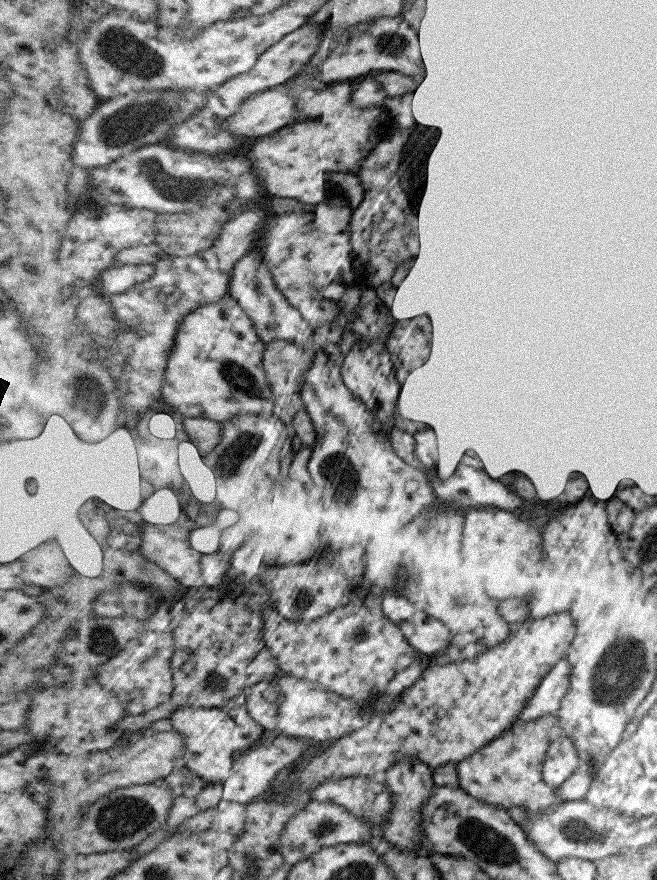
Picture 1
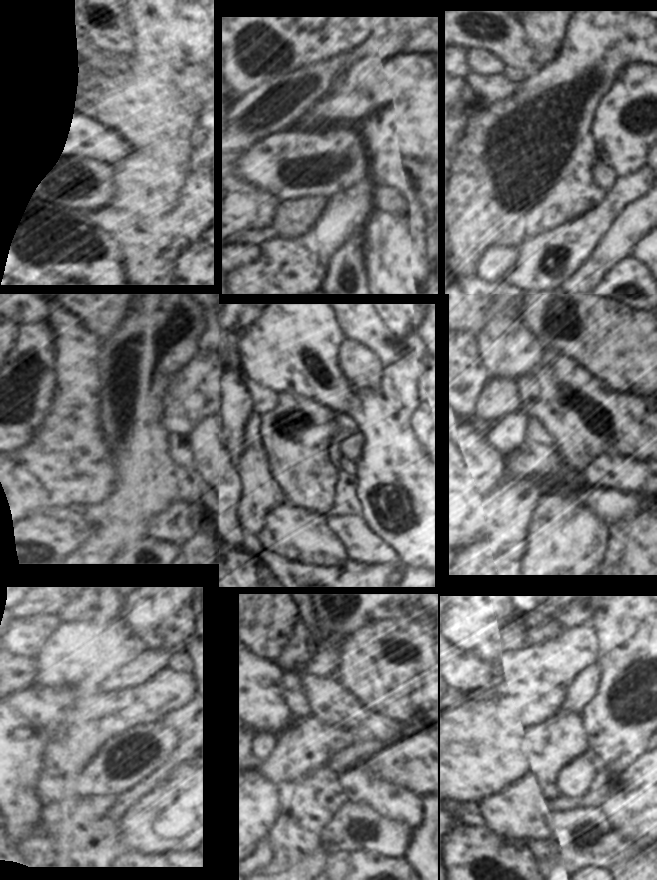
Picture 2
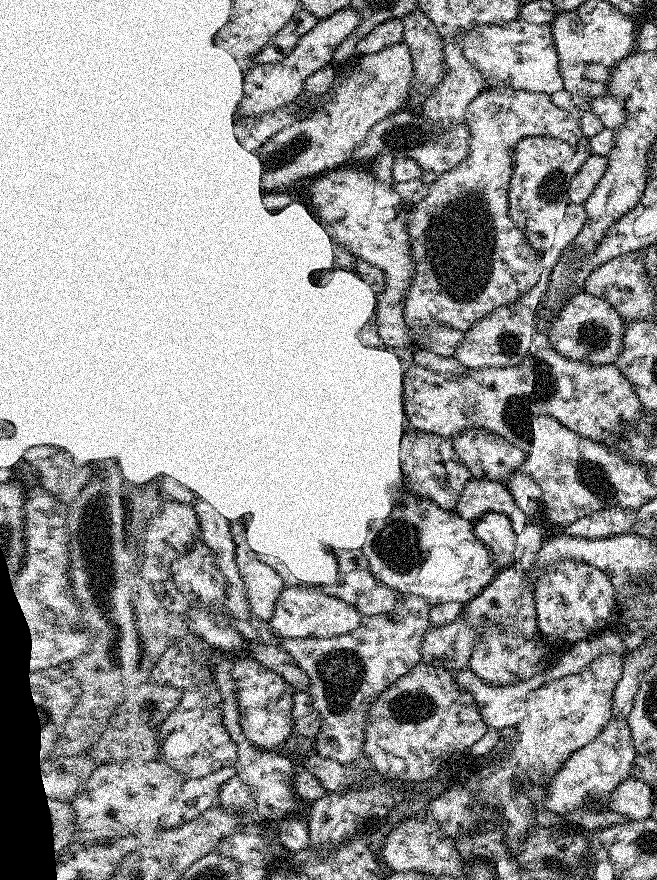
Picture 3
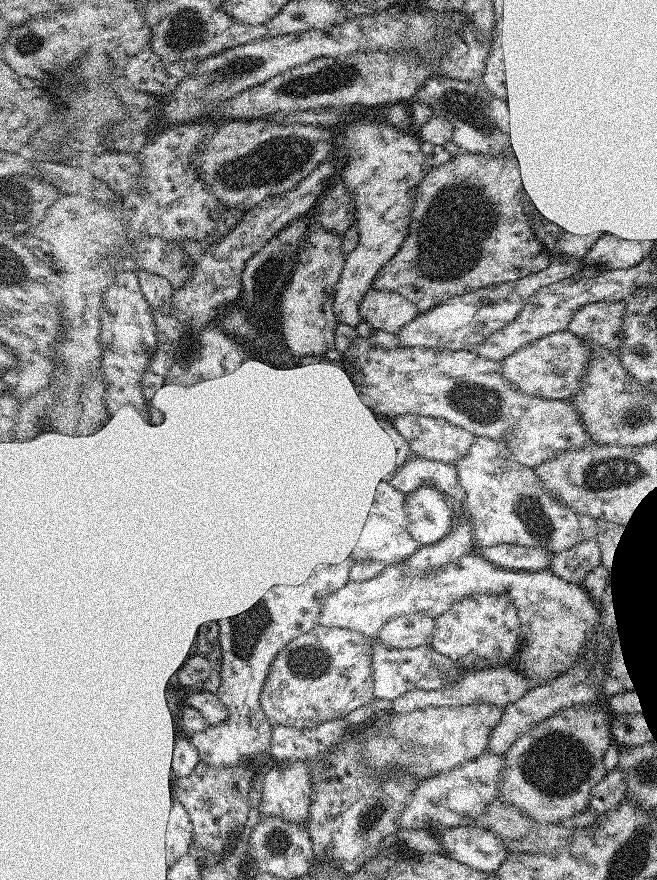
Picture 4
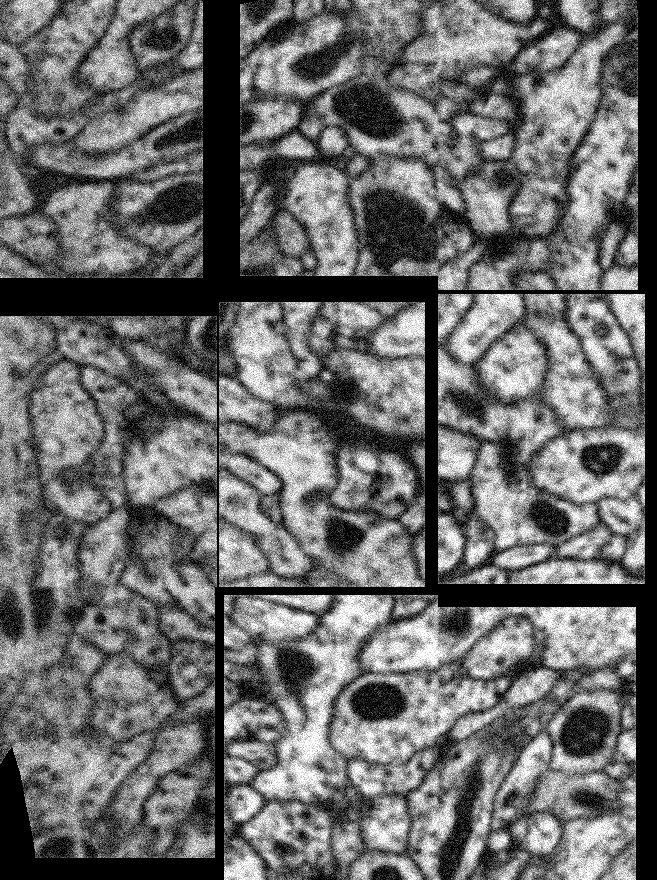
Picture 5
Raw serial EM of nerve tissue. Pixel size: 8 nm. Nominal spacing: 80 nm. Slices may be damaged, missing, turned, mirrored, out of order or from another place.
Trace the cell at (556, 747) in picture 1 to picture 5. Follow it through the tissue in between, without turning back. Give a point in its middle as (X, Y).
(542, 834)

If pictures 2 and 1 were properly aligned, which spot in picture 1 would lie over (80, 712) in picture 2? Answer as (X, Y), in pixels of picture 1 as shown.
(68, 775)

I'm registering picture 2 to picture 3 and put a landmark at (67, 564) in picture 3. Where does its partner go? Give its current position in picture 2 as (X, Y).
(90, 407)

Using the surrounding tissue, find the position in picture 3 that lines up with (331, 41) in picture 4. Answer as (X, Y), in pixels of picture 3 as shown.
(289, 114)

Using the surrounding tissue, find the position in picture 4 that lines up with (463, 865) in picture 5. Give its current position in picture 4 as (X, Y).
(375, 840)

